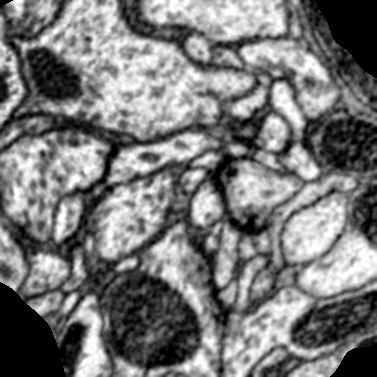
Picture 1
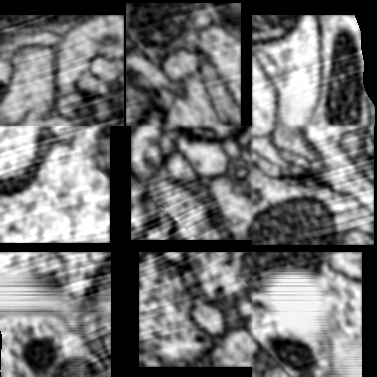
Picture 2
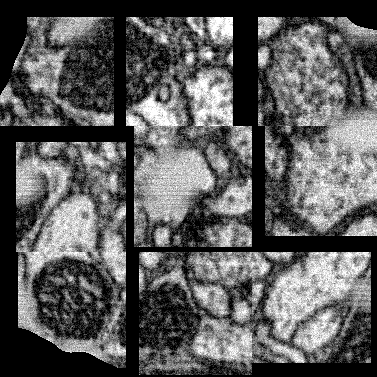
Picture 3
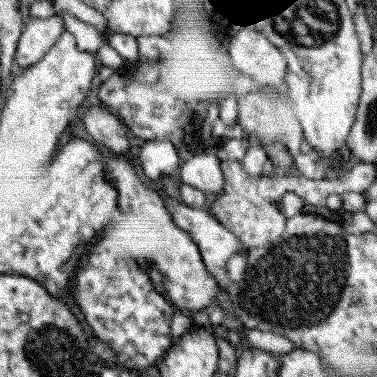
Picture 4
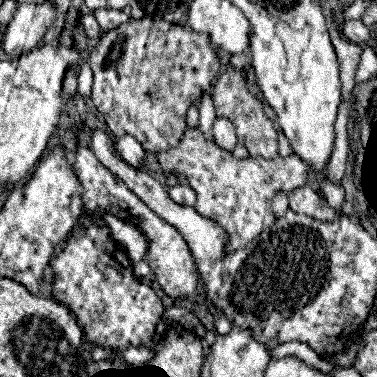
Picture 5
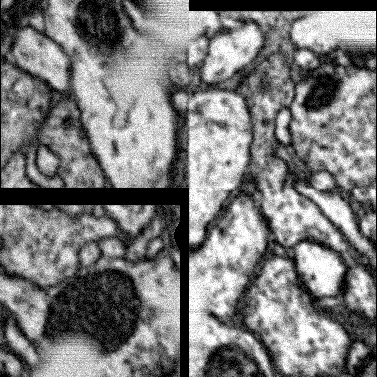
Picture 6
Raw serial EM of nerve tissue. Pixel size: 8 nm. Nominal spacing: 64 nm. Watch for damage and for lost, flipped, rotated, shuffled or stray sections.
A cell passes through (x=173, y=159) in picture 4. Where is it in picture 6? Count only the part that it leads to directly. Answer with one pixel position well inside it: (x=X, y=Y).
(x=324, y=184)

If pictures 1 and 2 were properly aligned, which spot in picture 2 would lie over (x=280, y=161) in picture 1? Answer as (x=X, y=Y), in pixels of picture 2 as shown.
(x=167, y=85)

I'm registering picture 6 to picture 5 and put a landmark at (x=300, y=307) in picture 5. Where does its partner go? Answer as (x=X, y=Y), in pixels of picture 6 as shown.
(x=110, y=352)

